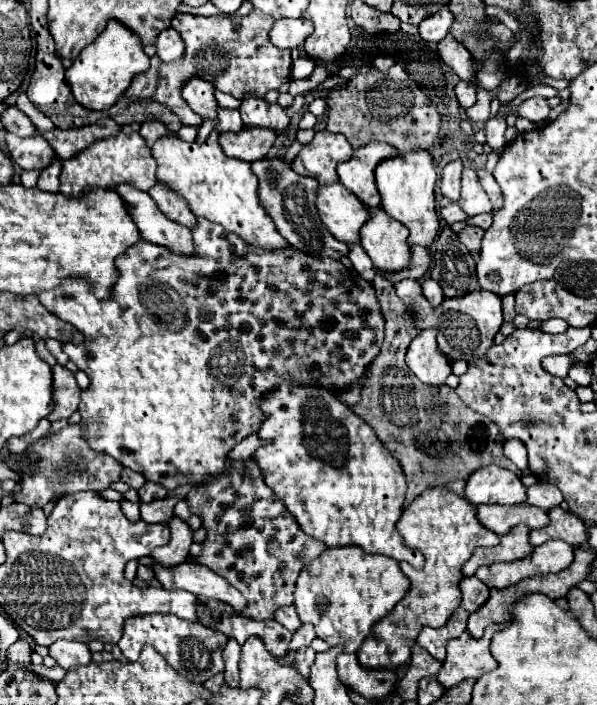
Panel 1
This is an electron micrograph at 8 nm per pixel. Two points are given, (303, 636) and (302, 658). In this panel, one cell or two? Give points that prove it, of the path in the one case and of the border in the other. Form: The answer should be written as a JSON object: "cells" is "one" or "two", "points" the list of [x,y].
{"cells":"two","points":[[289,650],[297,651],[302,647],[310,646]]}

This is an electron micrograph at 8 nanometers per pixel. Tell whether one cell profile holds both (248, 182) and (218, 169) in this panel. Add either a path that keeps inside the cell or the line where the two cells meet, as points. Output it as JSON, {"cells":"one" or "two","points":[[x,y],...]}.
{"cells":"one","points":[[237,188]]}

